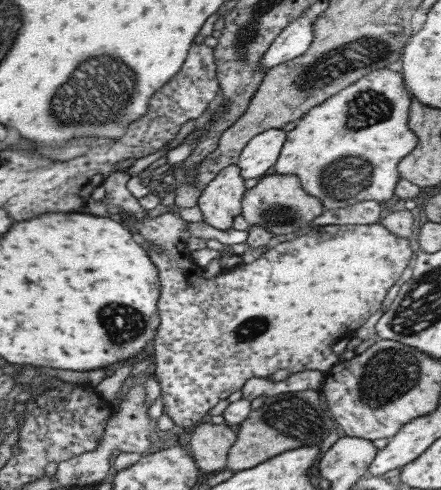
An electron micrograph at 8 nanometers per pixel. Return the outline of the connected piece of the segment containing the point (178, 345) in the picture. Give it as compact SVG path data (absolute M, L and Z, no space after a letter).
M115 171L111 176L105 179L103 186L105 188L105 197L103 197L104 205L115 205L121 207L121 211L135 215L137 221L141 224L137 225L137 233L141 233L141 237L147 242L160 250L147 252L153 264L159 269L159 280L161 280L161 297L159 297L159 329L155 339L153 339L153 349L155 349L155 375L160 385L161 399L163 399L163 411L165 415L169 415L173 419L175 425L181 427L193 427L199 425L203 421L208 411L217 405L219 401L227 399L231 393L242 391L245 381L253 378L268 378L273 373L280 369L289 370L289 373L294 374L304 370L315 370L321 372L329 372L333 365L339 363L338 355L333 353L331 345L341 339L341 327L343 327L343 335L347 337L351 331L355 331L357 327L361 327L375 311L379 311L387 291L401 279L403 271L408 268L412 262L413 251L409 245L407 238L399 238L393 235L381 223L371 223L371 225L321 225L310 227L309 235L303 233L302 237L292 237L285 242L279 243L273 249L268 249L259 258L255 259L253 263L242 263L236 269L221 271L215 278L206 279L203 277L203 268L198 267L193 258L191 258L191 251L188 249L189 236L187 235L187 227L189 222L185 222L176 212L160 213L157 217L146 217L147 210L139 204L139 200L133 197L133 194L126 188L126 183L129 181L129 172Z

